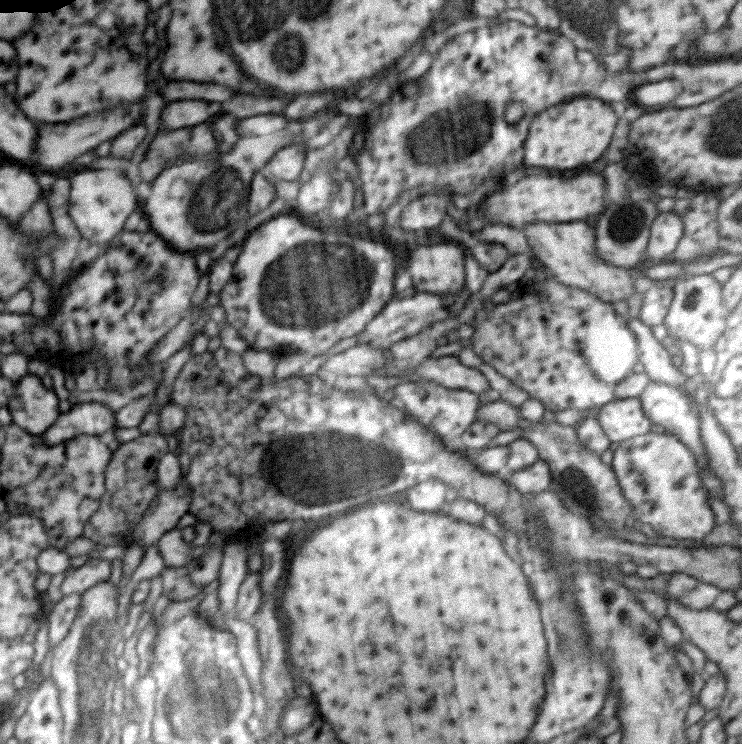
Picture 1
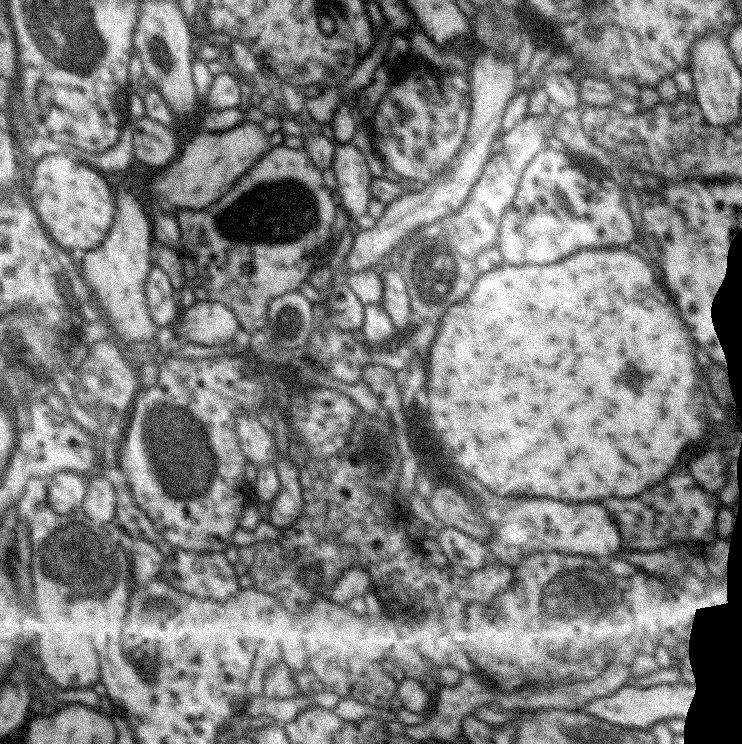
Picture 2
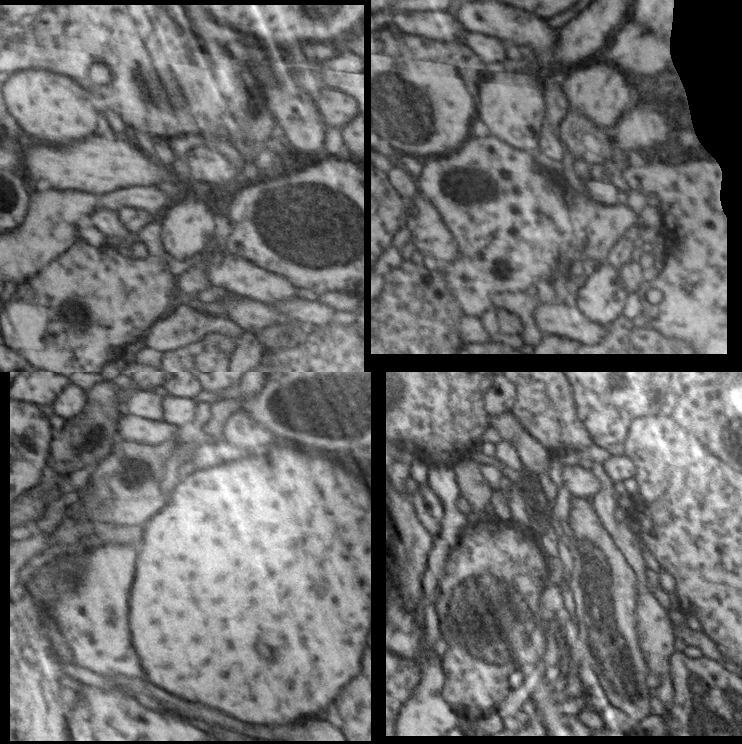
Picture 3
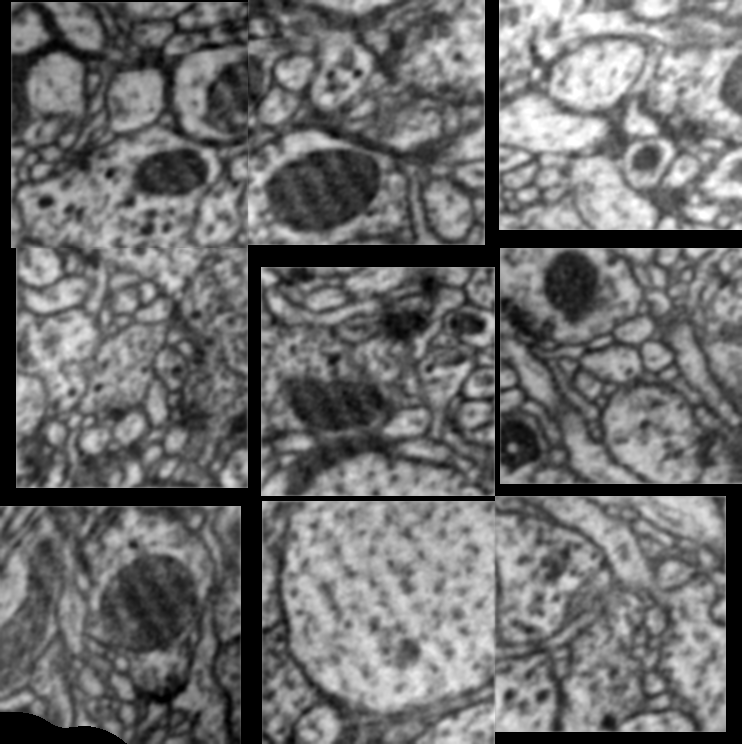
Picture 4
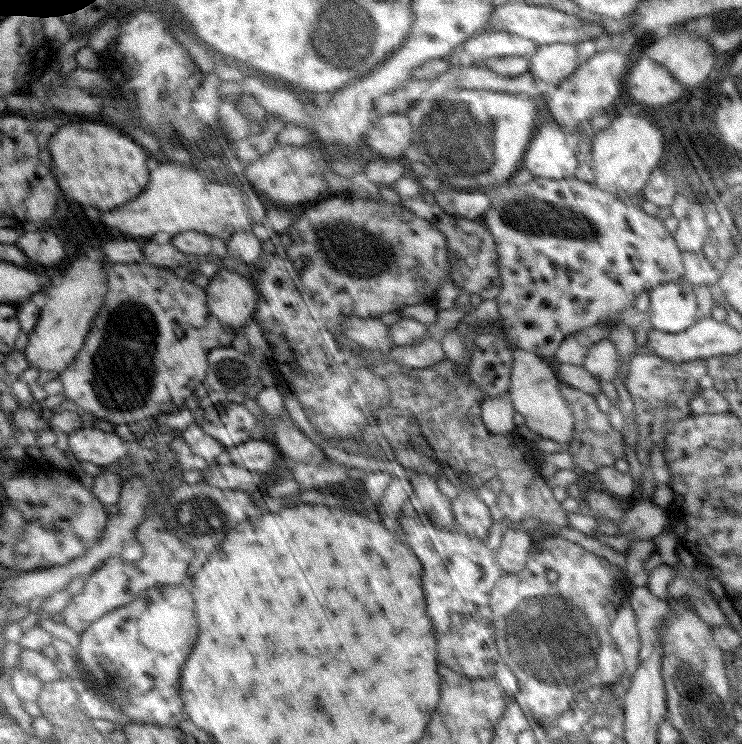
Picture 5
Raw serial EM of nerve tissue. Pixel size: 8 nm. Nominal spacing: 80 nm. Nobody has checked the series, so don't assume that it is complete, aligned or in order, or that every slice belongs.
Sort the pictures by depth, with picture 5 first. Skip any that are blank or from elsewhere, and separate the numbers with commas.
5, 2, 4, 3, 1

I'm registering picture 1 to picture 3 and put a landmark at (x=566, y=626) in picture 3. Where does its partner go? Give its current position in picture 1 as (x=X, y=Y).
(x=127, y=715)

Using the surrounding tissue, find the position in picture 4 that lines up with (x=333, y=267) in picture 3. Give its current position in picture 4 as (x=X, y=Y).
(x=294, y=231)

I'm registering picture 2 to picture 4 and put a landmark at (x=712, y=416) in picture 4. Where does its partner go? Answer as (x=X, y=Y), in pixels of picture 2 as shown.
(x=401, y=71)

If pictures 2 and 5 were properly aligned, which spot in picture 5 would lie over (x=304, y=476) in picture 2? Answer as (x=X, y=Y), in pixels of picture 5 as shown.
(x=391, y=371)

